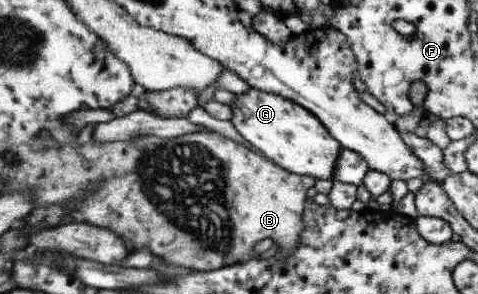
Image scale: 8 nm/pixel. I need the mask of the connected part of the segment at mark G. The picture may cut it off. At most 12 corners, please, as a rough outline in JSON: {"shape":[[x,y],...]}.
{"shape":[[252,87],[230,122],[270,162],[334,181],[342,147],[307,108]]}

